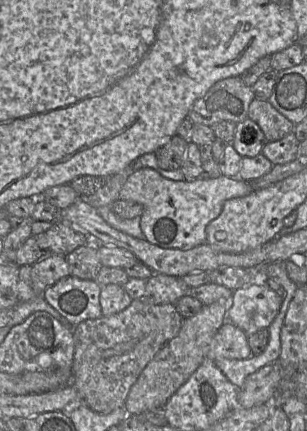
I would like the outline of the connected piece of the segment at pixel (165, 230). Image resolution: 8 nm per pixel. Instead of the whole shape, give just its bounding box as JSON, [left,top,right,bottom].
[119,168,255,250]

